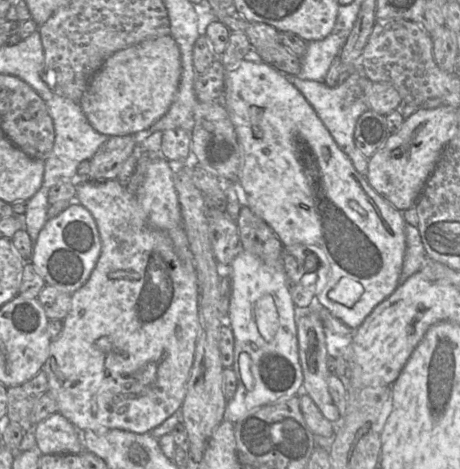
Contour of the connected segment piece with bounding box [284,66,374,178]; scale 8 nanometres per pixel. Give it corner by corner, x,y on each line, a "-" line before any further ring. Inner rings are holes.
357,66
357,71
353,72
346,81
342,84
330,88
323,82
303,80
297,76
284,74
285,77
303,94
308,103
313,107
318,117
321,119
338,147
350,158
354,168
366,178
368,173
369,158
356,147
354,142
354,130
358,118
366,111
370,110
365,92
369,91
369,86
374,82
370,81
364,74
361,73
360,67
-
354,84
359,84
363,90
363,95
351,105
345,105
346,91

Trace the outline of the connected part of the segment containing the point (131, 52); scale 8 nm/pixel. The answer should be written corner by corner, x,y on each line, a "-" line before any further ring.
170,35
147,39
109,56
91,78
79,104
97,132
109,136
136,134
167,113
178,91
181,73
175,40

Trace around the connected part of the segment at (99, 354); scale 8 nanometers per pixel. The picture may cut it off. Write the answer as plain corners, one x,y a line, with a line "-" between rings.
78,179
75,201
83,205
95,219
102,248
97,265
87,283
71,294
71,309
63,320
63,329
60,335
51,342
49,356
43,368
48,376
48,390
51,391
57,402
58,412
68,418
79,431
117,428
139,434
150,433
170,416
180,412
187,393
188,379
200,335
198,281
193,254
192,261
183,261
175,251
170,238
148,223
136,194
128,192
117,179
107,181

